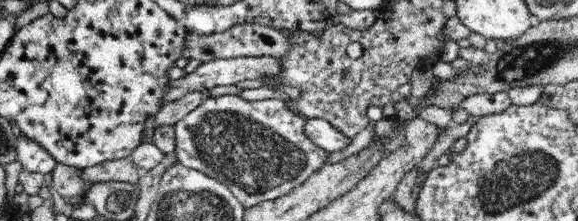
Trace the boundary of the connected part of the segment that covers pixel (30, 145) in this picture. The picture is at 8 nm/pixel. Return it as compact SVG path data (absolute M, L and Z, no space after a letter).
M22 134L17 139L17 160L24 170L34 173L51 173L57 161L40 144Z

